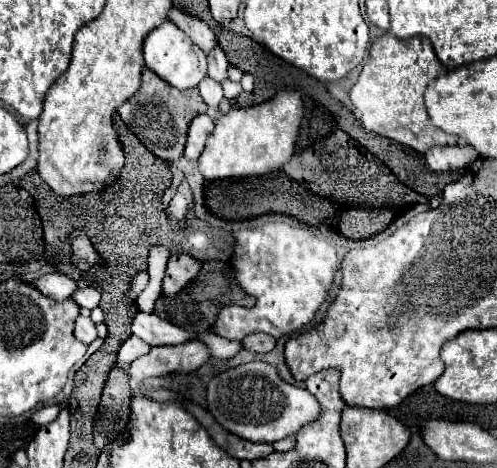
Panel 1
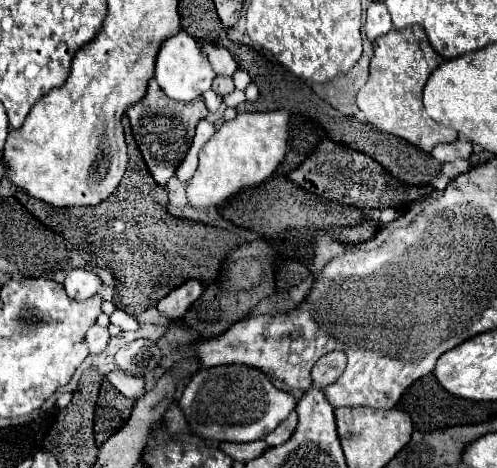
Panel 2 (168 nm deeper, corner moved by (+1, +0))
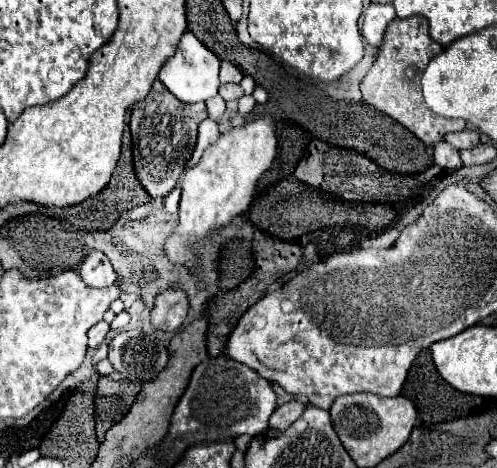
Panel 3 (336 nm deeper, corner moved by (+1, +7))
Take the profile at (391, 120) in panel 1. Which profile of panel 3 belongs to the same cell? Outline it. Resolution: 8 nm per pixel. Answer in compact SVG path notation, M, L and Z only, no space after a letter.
M410 16L404 20L396 18L392 24L388 24L382 46L378 50L378 58L360 84L364 104L384 112L386 116L392 116L396 122L416 134L424 144L436 144L444 138L444 134L466 128L464 120L442 118L424 106L420 76L424 72L424 66L436 56L436 48L440 52L440 46L432 42L428 34L428 20L424 16Z

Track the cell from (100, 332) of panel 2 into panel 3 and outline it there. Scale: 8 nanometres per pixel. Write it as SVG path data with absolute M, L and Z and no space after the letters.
M98 322L98 324L88 332L88 346L90 346L90 348L98 348L108 330L110 330L110 326L108 326L106 322Z

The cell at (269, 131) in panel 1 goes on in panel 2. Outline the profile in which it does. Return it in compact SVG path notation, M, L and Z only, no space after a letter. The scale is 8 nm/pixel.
M288 111L242 113L226 121L200 151L200 165L186 185L188 205L196 211L224 205L244 187L254 187L266 181L280 161L288 145Z

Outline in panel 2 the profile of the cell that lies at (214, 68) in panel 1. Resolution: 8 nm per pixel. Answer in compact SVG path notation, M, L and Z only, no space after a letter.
M216 77L214 79L214 87L212 87L218 95L228 95L228 93L232 93L234 91L234 83L232 83L232 79L224 79L224 77Z

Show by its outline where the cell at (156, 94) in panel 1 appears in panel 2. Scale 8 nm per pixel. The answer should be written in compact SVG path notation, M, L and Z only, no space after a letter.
M150 79L146 97L140 103L128 107L126 115L130 119L134 139L138 143L138 149L144 157L144 163L152 179L158 185L166 185L168 179L176 173L178 165L184 161L186 151L190 149L192 137L194 137L194 129L198 121L208 115L208 109L202 99L196 99L192 103L180 103L180 101L168 99L168 95L158 87L156 79Z

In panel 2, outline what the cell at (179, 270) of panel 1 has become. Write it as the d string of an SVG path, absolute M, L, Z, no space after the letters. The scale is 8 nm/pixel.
M186 281L184 285L180 285L178 289L174 289L164 299L158 301L158 311L166 315L170 321L182 319L190 305L202 295L202 291L204 287L200 281Z

